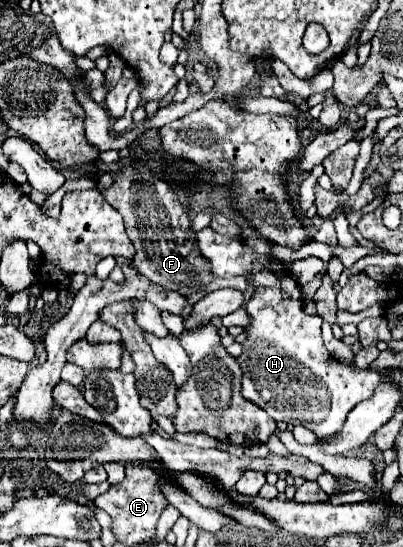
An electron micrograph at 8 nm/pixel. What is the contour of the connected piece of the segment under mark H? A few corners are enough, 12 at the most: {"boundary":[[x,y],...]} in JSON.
{"boundary":[[198,232],[218,278],[246,276],[242,394],[326,440],[386,368],[332,358],[322,318],[268,242]]}

